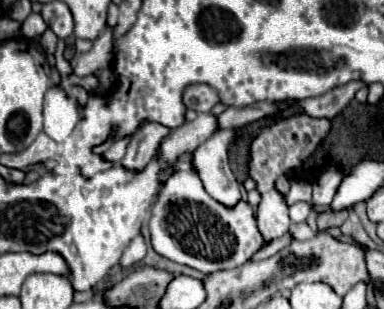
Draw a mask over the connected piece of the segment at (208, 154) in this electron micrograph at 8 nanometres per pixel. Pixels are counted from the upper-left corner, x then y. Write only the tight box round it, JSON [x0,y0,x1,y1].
[191,129,241,207]

